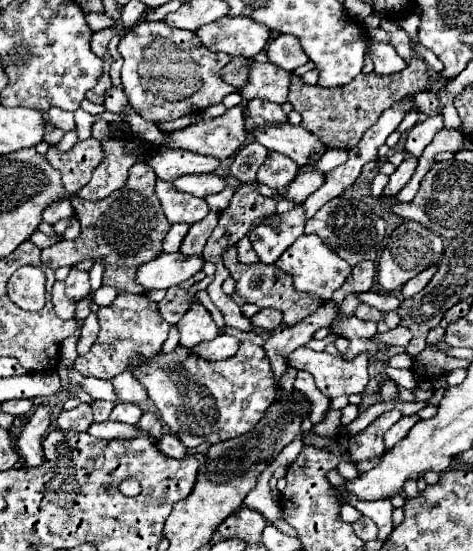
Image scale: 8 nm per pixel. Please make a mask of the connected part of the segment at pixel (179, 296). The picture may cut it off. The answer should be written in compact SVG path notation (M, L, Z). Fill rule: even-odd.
M201 270L194 275L194 278L190 278L184 282L184 284L178 284L178 286L172 286L168 288L164 300L158 304L158 310L160 310L160 316L168 322L168 324L178 324L178 320L184 316L186 308L190 306L190 300L186 298L186 290L204 279L206 274Z

